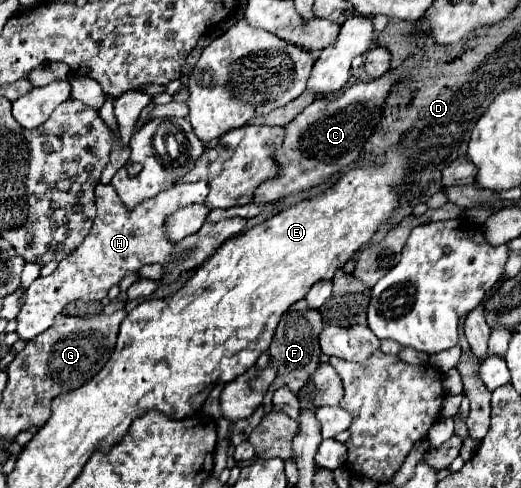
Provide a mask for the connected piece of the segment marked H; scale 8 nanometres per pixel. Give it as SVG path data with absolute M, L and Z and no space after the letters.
M207 182L175 184L169 190L141 202L135 210L127 210L111 184L97 184L95 202L97 218L95 226L81 242L81 246L63 262L57 270L45 278L37 278L21 298L21 310L17 314L17 334L21 340L33 340L47 330L55 316L73 300L103 300L111 286L115 286L127 270L139 270L145 264L165 264L171 260L175 244L167 238L167 226L163 224L173 212L191 204L203 204L207 198Z

